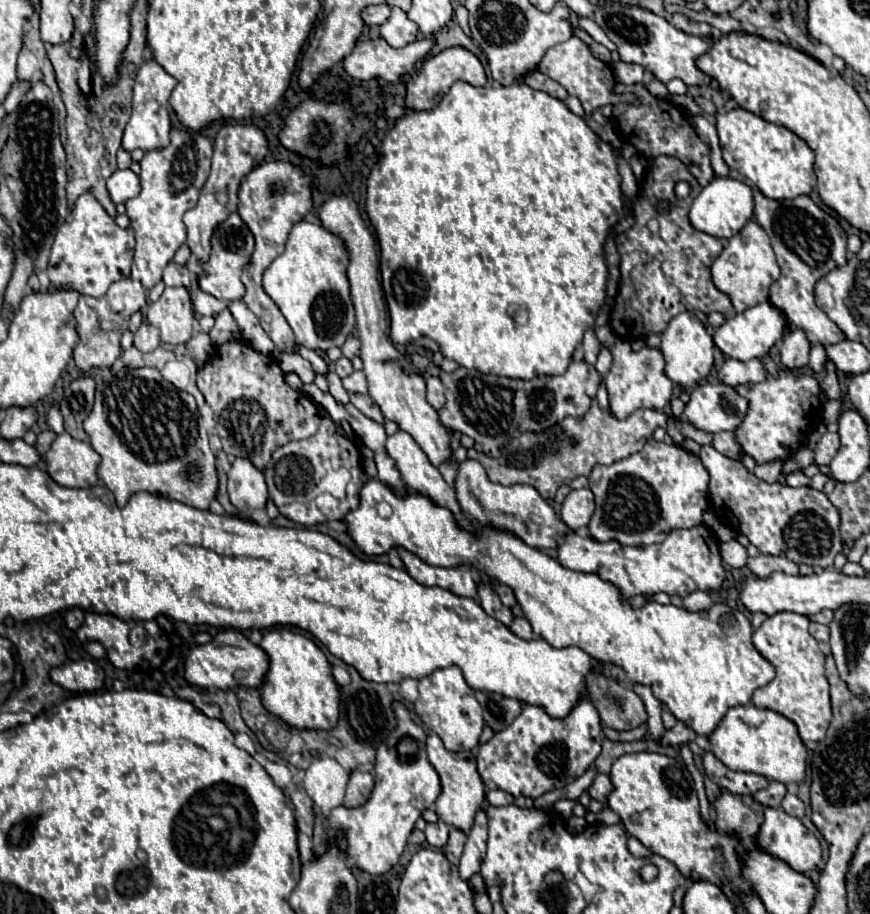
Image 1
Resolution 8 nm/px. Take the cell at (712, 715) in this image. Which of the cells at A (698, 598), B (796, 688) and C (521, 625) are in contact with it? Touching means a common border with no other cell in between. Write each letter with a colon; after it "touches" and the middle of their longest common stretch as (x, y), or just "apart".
A: touches (696, 611)
B: touches (767, 660)
C: touches (529, 622)

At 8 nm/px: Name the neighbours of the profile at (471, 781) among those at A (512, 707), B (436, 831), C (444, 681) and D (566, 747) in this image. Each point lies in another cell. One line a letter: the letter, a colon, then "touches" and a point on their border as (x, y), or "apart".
A: apart
B: touches (444, 822)
C: touches (444, 744)
D: touches (478, 772)

